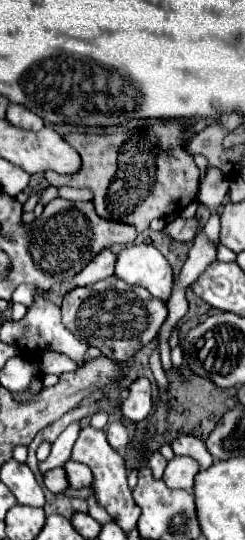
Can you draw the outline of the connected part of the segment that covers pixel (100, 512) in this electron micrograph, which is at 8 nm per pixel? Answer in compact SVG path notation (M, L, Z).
M90 492L90 496L88 496L88 506L90 506L90 516L94 518L94 520L98 520L100 524L108 524L108 522L114 522L110 516L108 516L108 512L94 500L94 492Z

